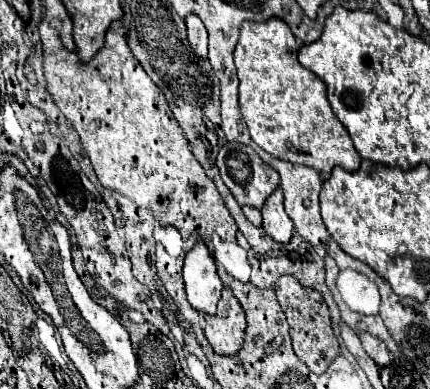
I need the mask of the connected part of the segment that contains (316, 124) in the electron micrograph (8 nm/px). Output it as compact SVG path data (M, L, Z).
M273 16L265 22L241 24L241 36L233 56L241 82L239 106L251 138L271 156L293 164L307 164L321 172L323 178L335 166L353 172L359 168L361 156L329 106L323 80L299 64L297 52L299 42L281 18Z

